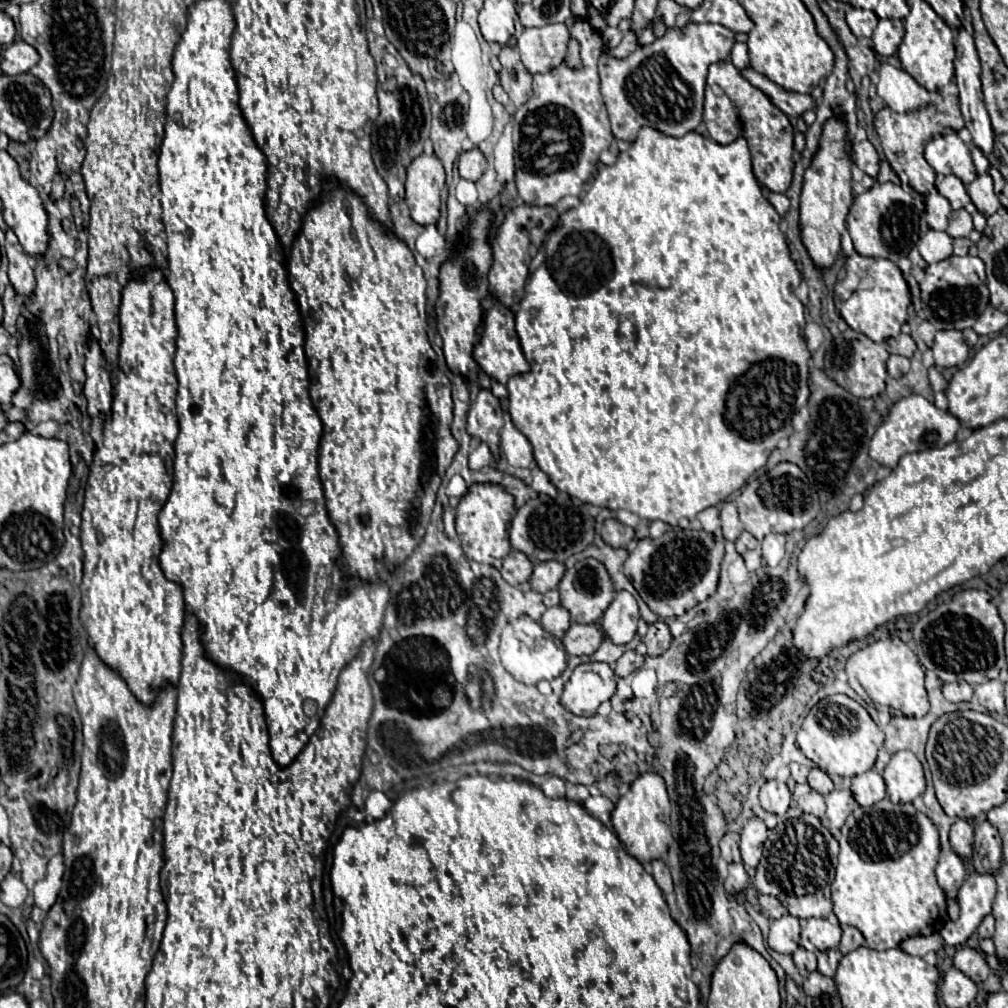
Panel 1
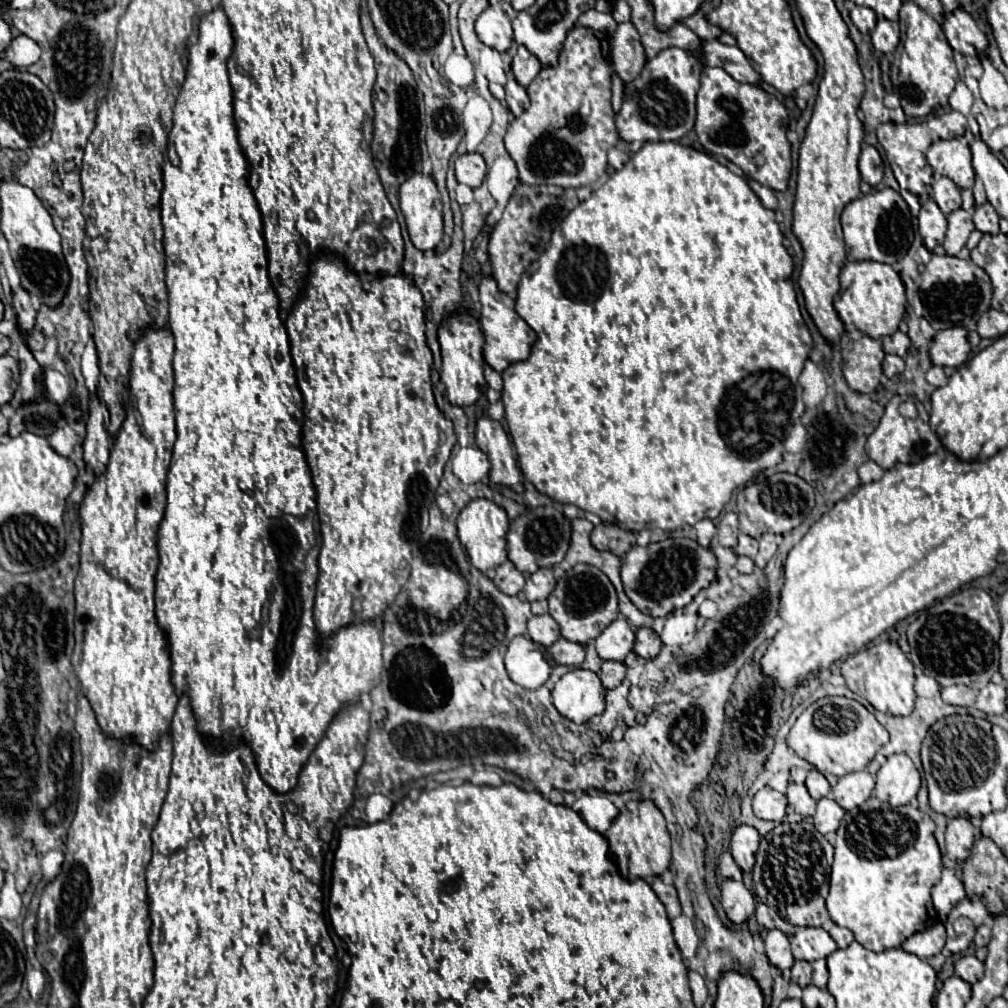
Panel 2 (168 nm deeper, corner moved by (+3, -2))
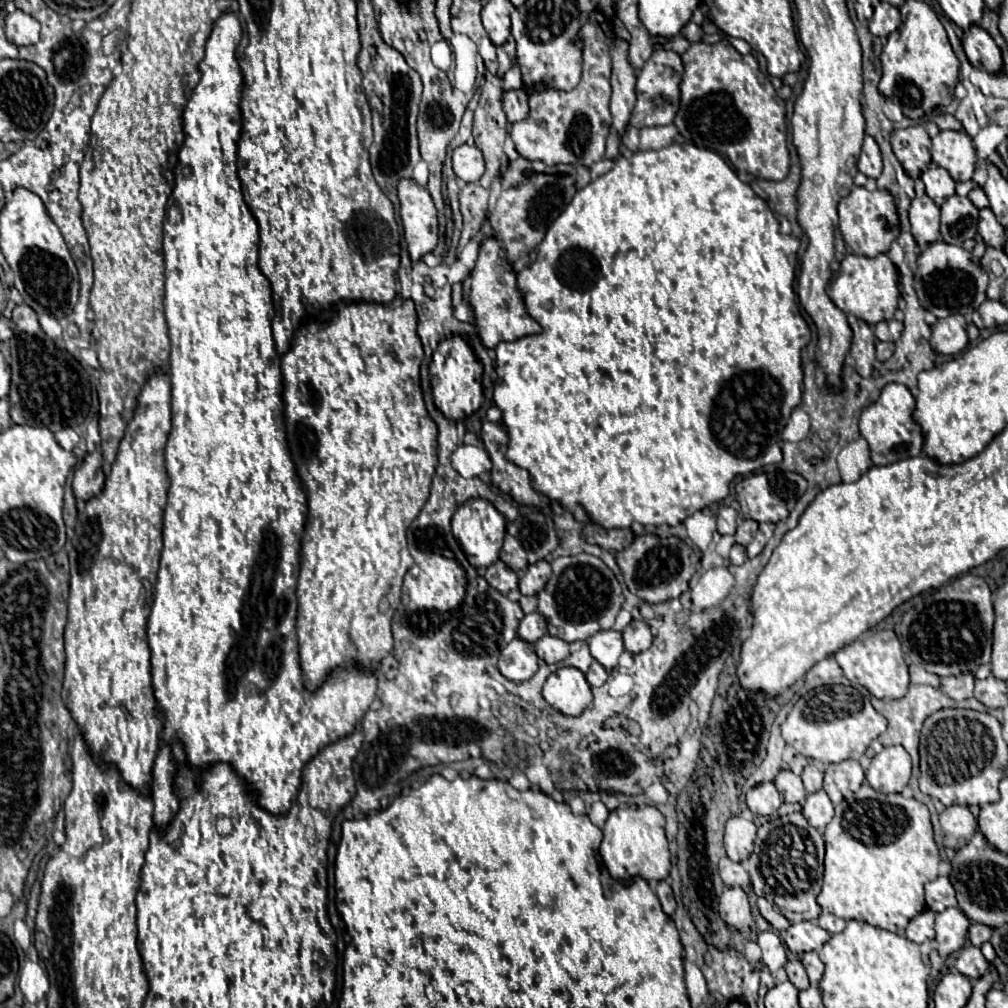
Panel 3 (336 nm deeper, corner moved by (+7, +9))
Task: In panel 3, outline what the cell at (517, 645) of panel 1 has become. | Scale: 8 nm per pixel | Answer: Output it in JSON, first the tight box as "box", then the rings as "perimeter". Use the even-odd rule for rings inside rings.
{"box":[498,639,538,683],"perimeter":[[[522,639],[510,641],[500,655],[498,671],[514,683],[528,681],[538,671],[538,657],[532,643],[526,643]]]}

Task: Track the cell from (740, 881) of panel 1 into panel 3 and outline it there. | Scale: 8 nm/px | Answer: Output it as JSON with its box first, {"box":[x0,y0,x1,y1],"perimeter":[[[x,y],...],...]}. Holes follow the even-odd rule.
{"box":[720,887,754,931],"perimeter":[[[740,887],[726,889],[720,897],[720,917],[726,921],[726,925],[738,929],[738,931],[748,931],[754,925],[752,913],[750,913],[750,903],[748,895]]]}

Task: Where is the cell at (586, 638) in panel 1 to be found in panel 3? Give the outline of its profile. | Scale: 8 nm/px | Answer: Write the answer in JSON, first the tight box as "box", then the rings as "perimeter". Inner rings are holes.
{"box":[534,635,570,665],"perimeter":[[[544,635],[542,639],[538,639],[534,643],[534,651],[548,665],[560,663],[560,661],[564,661],[570,655],[568,643],[562,641],[562,639],[558,639],[558,637],[552,637],[552,635]]]}

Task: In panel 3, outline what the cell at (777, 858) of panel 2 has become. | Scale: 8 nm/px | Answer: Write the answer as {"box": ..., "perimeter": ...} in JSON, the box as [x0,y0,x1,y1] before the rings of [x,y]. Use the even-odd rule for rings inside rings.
{"box":[748,813,824,923],"perimeter":[[[802,813],[770,817],[770,821],[766,821],[758,829],[748,873],[752,879],[754,893],[758,897],[774,901],[790,923],[814,921],[822,913],[820,905],[816,903],[816,897],[822,889],[824,839],[812,825],[808,825]]]}

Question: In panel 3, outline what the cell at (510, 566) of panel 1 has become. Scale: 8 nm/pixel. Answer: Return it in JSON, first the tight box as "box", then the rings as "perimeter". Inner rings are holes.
{"box":[484,561,518,595],"perimeter":[[[502,561],[492,563],[492,565],[484,571],[484,579],[488,581],[490,587],[498,589],[498,591],[504,593],[504,595],[506,595],[508,591],[512,591],[512,589],[518,587],[518,575],[516,575],[506,563],[502,563]]]}

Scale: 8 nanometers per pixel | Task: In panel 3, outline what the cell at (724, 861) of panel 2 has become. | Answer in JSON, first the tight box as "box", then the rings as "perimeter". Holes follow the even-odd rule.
{"box":[718,857,752,893],"perimeter":[[[722,857],[718,871],[720,871],[720,877],[726,887],[742,887],[746,893],[750,893],[750,889],[752,889],[750,875],[740,863],[734,863],[728,857]]]}

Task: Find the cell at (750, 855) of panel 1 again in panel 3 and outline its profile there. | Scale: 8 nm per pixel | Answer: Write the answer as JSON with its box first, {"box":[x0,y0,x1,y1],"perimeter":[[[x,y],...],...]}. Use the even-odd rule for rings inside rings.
{"box":[724,817,756,863],"perimeter":[[[730,817],[724,831],[724,847],[732,861],[746,863],[756,839],[756,825],[744,817]]]}

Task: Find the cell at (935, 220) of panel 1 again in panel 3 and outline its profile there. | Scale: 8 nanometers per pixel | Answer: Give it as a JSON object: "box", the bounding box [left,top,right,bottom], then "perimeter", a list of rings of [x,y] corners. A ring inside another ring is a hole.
{"box":[910,195,940,247],"perimeter":[[[928,195],[912,199],[910,225],[912,225],[912,235],[920,247],[926,247],[928,243],[938,241],[940,239],[940,207],[936,207]]]}

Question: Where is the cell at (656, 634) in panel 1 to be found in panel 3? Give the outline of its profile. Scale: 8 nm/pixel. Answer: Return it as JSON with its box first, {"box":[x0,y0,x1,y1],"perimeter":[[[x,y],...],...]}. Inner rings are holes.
{"box":[622,621,652,653],"perimeter":[[[632,621],[628,627],[622,629],[624,649],[630,653],[642,653],[652,645],[650,627],[644,621]]]}

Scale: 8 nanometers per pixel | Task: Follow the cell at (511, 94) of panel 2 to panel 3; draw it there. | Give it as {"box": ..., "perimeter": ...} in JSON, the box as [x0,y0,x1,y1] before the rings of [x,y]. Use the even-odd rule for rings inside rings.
{"box":[504,89,528,123],"perimeter":[[[516,89],[516,91],[506,91],[504,93],[504,113],[508,117],[510,123],[522,121],[528,117],[528,95],[524,89]]]}

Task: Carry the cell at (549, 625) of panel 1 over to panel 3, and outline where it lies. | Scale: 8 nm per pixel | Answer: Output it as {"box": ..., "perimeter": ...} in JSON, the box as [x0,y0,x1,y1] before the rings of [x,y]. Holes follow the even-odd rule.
{"box":[518,613,546,643],"perimeter":[[[528,613],[524,615],[524,619],[518,625],[518,637],[524,639],[526,643],[536,643],[540,637],[544,637],[546,631],[546,619],[540,613]]]}

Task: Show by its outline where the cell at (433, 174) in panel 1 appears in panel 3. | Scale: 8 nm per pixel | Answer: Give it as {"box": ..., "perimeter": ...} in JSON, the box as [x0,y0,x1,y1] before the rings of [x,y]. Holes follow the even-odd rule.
{"box":[398,179,438,261],"perimeter":[[[402,179],[398,183],[398,197],[410,259],[420,261],[426,253],[434,251],[438,243],[438,217],[434,201],[428,189],[416,185],[412,179]]]}

